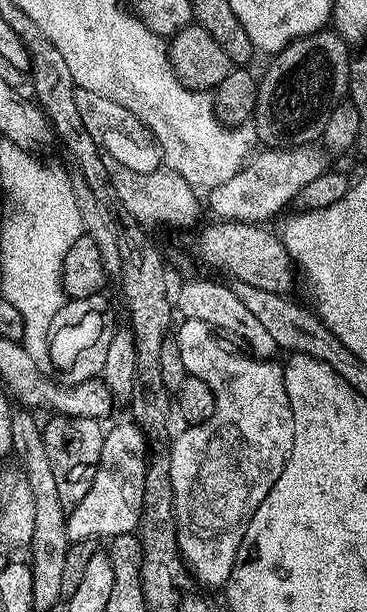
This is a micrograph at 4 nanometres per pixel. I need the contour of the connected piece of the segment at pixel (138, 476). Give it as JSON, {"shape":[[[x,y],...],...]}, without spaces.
{"shape":[[[135,422],[120,423],[117,427],[108,427],[102,441],[102,457],[94,473],[94,485],[90,485],[90,493],[78,501],[73,511],[68,512],[68,538],[71,542],[97,539],[100,541],[111,540],[114,535],[130,535],[139,528],[140,512],[144,506],[144,478],[148,472],[146,458],[146,436]]]}

